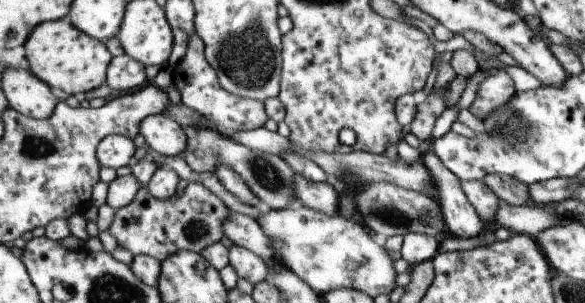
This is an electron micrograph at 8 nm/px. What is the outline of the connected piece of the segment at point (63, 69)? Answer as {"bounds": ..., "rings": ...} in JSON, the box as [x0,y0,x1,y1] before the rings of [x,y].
{"bounds":[27,18,114,97],"rings":[[[63,18],[57,21],[41,24],[27,40],[27,61],[29,70],[33,72],[40,80],[46,81],[51,89],[57,93],[65,92],[67,95],[82,97],[85,92],[99,88],[101,84],[106,84],[108,80],[108,69],[114,61],[114,54],[106,46],[105,41],[95,39],[89,34],[83,33],[78,27],[75,27],[69,18]]]}

